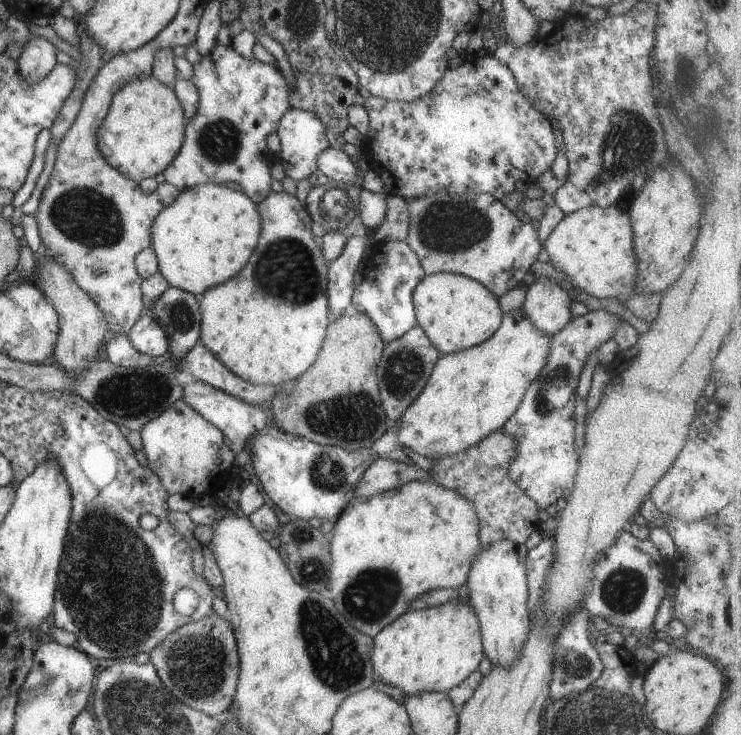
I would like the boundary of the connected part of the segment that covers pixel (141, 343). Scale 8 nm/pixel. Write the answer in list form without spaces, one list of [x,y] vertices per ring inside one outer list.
[[[149,313],[141,314],[129,329],[126,337],[138,353],[152,357],[168,352],[166,334]]]

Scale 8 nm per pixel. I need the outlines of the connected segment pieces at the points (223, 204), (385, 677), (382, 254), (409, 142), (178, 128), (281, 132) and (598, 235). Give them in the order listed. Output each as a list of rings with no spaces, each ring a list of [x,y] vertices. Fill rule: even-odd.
[[[200,184],[180,191],[170,205],[159,211],[150,228],[150,247],[156,254],[158,272],[175,287],[199,298],[210,286],[225,282],[247,262],[258,241],[260,216],[256,204],[240,191],[220,184]]]
[[[457,599],[444,602],[442,605],[427,607],[424,609],[407,610],[403,614],[400,614],[393,622],[390,622],[387,626],[384,626],[372,638],[374,645],[372,646],[370,655],[374,674],[375,676],[379,676],[380,680],[385,684],[400,688],[406,695],[424,693],[427,691],[446,693],[449,689],[452,689],[460,682],[463,682],[463,679],[467,678],[467,676],[469,676],[474,670],[478,670],[477,665],[484,656],[479,627],[480,626],[473,609],[467,603],[462,604],[460,601],[457,601]]]
[[[405,241],[375,243],[370,249],[367,262],[371,264],[367,264],[361,284],[353,289],[350,309],[369,318],[385,344],[403,336],[416,325],[412,290],[426,274],[416,254],[405,244]]]
[[[487,52],[477,54],[477,56],[477,58],[473,58],[473,62],[462,62],[460,66],[453,68],[447,67],[443,76],[435,83],[434,88],[427,95],[415,100],[401,102],[388,101],[381,97],[369,97],[363,102],[362,105],[368,114],[368,131],[362,136],[361,149],[367,162],[379,176],[385,195],[397,195],[403,200],[407,200],[416,199],[427,193],[446,191],[452,194],[489,193],[497,199],[511,192],[513,183],[517,179],[522,179],[527,184],[535,183],[536,178],[550,168],[557,148],[555,148],[555,139],[548,118],[542,112],[535,110],[532,104],[519,92],[514,76],[506,64],[500,63]]]
[[[152,76],[136,78],[114,92],[105,118],[95,131],[96,145],[109,165],[138,183],[169,166],[183,142],[186,122],[172,87]]]
[[[289,108],[279,119],[275,134],[280,140],[279,160],[284,174],[295,182],[308,178],[310,174],[317,174],[316,158],[319,151],[329,147],[325,138],[325,126],[315,113],[304,109]]]
[[[587,205],[563,215],[542,247],[552,267],[561,270],[573,288],[581,288],[589,296],[622,299],[633,292],[636,277],[633,231],[628,213],[615,205],[605,208]]]

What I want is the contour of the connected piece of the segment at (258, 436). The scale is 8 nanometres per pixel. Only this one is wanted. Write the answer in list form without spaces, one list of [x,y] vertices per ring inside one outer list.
[[[272,422],[244,442],[243,449],[250,450],[253,470],[267,498],[291,518],[319,518],[334,521],[344,506],[354,497],[352,488],[364,470],[378,457],[373,449],[362,448],[351,452],[339,447],[318,445],[305,438],[282,432]]]

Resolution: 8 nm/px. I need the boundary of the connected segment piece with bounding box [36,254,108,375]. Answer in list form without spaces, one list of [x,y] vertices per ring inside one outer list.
[[[42,256],[37,273],[37,288],[55,310],[58,333],[50,361],[62,367],[67,375],[81,375],[91,361],[101,357],[101,347],[107,334],[107,323],[98,306],[85,294],[59,263]]]

